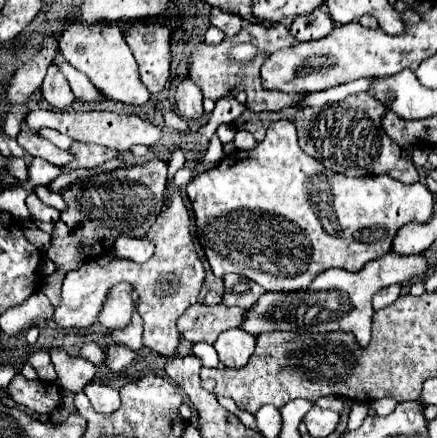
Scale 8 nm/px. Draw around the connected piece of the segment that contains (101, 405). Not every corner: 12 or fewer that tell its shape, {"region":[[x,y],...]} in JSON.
{"region":[[85,384],[95,412],[111,414],[121,406],[119,392],[103,384]]}

